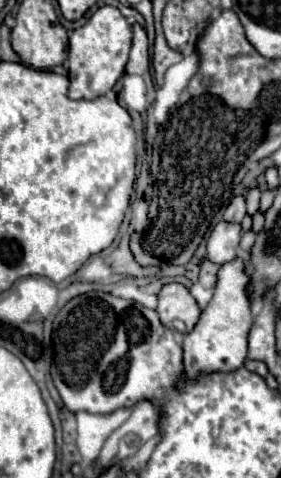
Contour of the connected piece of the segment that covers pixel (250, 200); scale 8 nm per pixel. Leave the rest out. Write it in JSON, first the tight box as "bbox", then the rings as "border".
{"bbox":[246,188,260,216],"border":[[[252,188],[246,192],[246,204],[248,204],[248,214],[254,216],[258,212],[258,204],[260,204],[260,190]]]}

